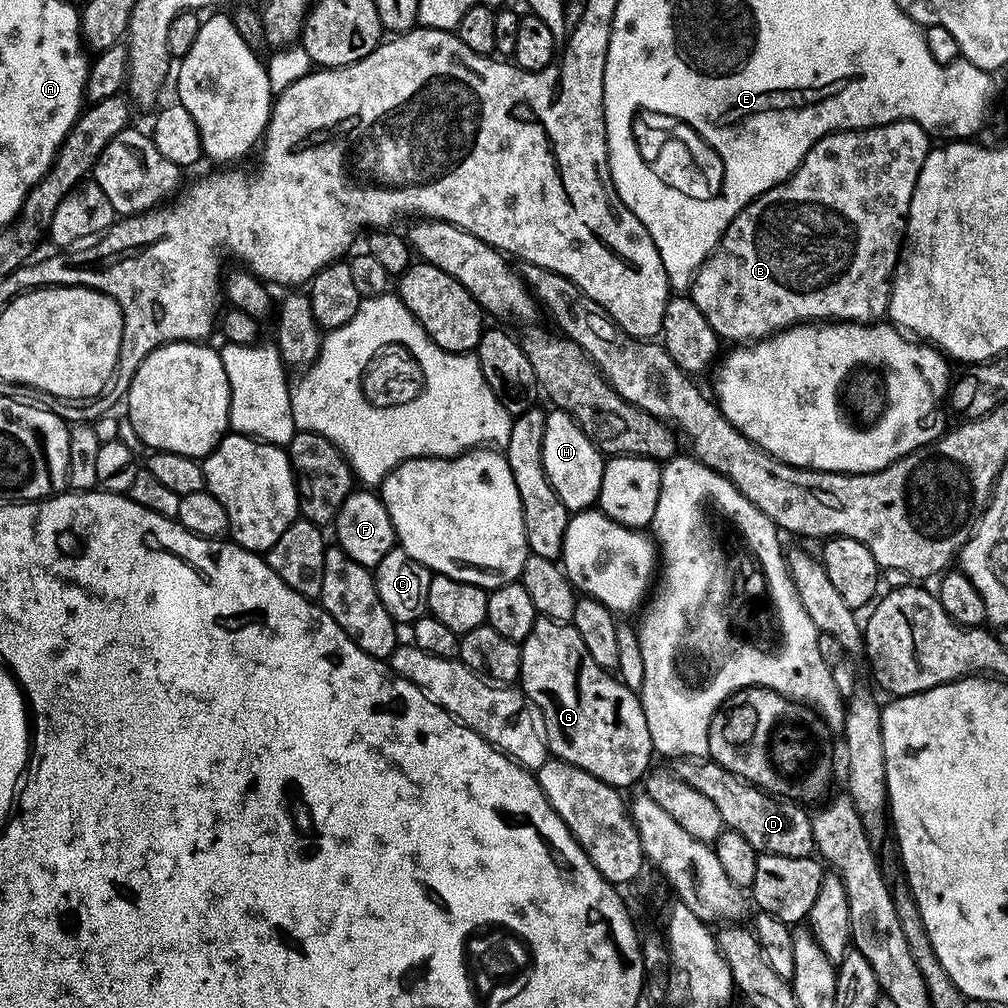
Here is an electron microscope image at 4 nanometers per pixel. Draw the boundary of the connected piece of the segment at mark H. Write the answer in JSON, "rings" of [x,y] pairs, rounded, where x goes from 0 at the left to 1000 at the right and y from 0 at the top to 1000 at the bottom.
{"rings":[[[548,405],[543,410],[542,431],[538,431],[538,462],[542,462],[542,474],[546,474],[546,482],[550,482],[564,509],[586,505],[594,497],[599,458],[590,437],[579,430],[565,410],[557,405]]]}

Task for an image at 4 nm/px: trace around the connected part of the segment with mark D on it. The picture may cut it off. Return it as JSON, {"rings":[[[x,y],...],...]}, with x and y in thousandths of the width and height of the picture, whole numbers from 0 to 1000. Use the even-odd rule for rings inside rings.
{"rings":[[[677,750],[668,753],[666,765],[678,772],[692,788],[700,788],[704,796],[716,808],[719,822],[731,825],[750,841],[754,847],[767,845],[780,851],[796,851],[801,848],[801,840],[805,837],[805,829],[801,822],[806,820],[806,811],[801,801],[781,792],[771,792],[757,782],[752,782],[742,774],[730,770],[705,752],[696,750]]]}

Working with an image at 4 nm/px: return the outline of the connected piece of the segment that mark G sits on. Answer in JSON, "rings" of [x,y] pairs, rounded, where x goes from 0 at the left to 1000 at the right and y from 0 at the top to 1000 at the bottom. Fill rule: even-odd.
{"rings":[[[533,611],[526,629],[516,639],[514,679],[539,709],[544,744],[551,753],[565,756],[616,784],[623,784],[626,778],[634,774],[636,777],[640,773],[641,767],[648,761],[649,747],[645,720],[641,720],[641,708],[637,704],[634,689],[621,682],[608,668],[595,663],[589,653],[585,653],[585,645],[581,645],[577,629],[573,629],[566,617]]]}

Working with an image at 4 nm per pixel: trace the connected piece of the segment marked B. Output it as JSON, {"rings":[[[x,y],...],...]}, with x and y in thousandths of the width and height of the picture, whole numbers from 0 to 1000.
{"rings":[[[888,119],[885,123],[873,123],[870,127],[858,127],[856,129],[846,129],[844,131],[824,131],[822,135],[816,135],[812,141],[808,141],[806,148],[800,153],[800,157],[790,166],[789,171],[777,179],[776,182],[768,184],[764,188],[760,188],[752,196],[748,196],[742,201],[731,214],[726,217],[724,224],[718,229],[718,235],[710,242],[710,247],[705,254],[698,259],[698,263],[690,270],[689,279],[685,287],[687,299],[692,304],[692,308],[696,308],[696,312],[700,315],[700,319],[704,319],[704,323],[710,329],[711,334],[715,338],[730,337],[726,339],[749,339],[757,337],[766,332],[767,329],[777,329],[780,325],[785,325],[787,321],[795,319],[869,319],[874,316],[881,309],[881,301],[883,300],[883,292],[885,291],[885,271],[889,269],[889,263],[893,256],[893,248],[897,241],[897,235],[901,228],[901,209],[903,208],[903,196],[907,192],[907,185],[911,181],[911,173],[915,169],[915,165],[919,161],[923,150],[922,132],[918,131],[915,125],[911,125],[905,119]]]}

